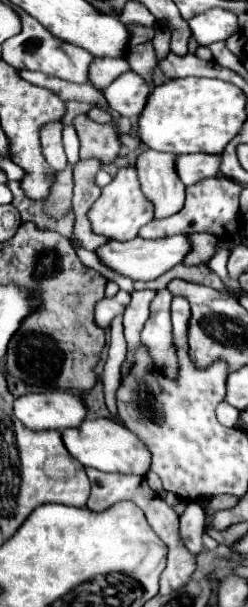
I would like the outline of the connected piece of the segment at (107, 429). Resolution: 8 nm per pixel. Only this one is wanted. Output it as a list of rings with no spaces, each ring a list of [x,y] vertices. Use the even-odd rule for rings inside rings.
[[[105,417],[85,419],[79,427],[69,427],[63,431],[63,443],[69,449],[69,453],[85,467],[109,473],[133,473],[133,475],[145,475],[149,471],[147,447],[141,441],[137,441],[137,437],[123,423],[115,419],[105,419]]]

